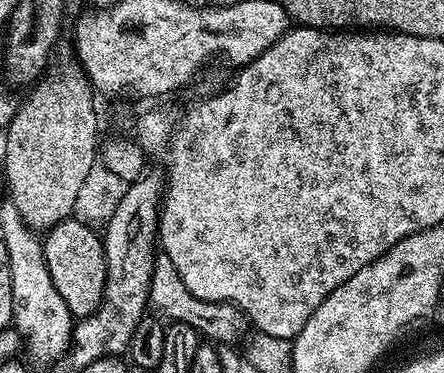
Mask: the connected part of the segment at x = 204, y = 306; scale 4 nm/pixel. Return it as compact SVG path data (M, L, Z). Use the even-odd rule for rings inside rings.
M158 251L153 258L149 303L154 309L157 307L162 312L160 315L166 321L191 326L206 341L216 342L218 345L233 344L237 339L238 343L247 332L245 315L235 305L216 304L195 298L195 294L191 294L191 290L187 290L187 286L183 286L183 278L179 278L179 270L175 270L171 258L167 258L167 254L162 251Z

